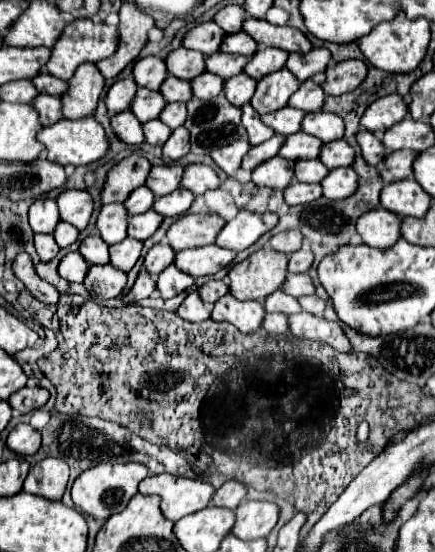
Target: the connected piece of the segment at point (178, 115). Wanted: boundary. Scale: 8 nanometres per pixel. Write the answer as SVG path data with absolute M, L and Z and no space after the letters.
M167 103L167 109L163 109L159 119L165 125L169 125L171 129L177 129L177 127L181 127L185 123L187 109L185 109L185 105L179 105L179 103Z

